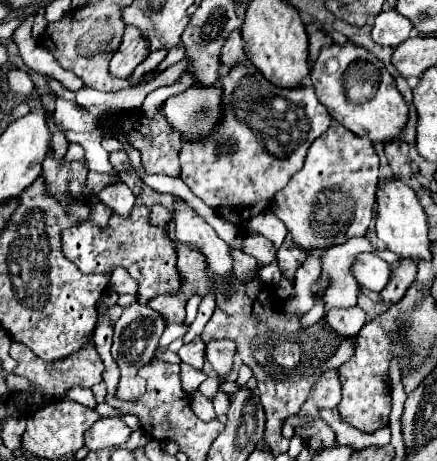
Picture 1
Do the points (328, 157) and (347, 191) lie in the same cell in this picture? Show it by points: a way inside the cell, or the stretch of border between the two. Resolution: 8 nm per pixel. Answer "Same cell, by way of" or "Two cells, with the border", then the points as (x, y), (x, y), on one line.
Same cell, by way of (347, 184)

